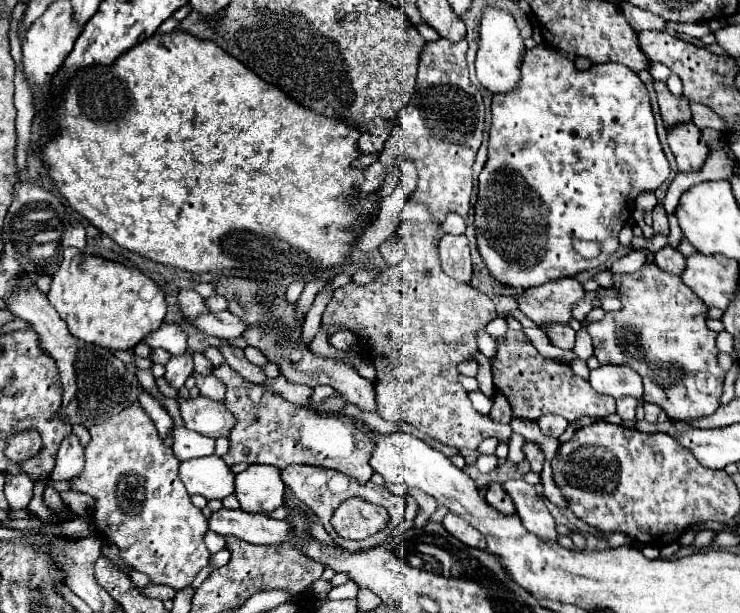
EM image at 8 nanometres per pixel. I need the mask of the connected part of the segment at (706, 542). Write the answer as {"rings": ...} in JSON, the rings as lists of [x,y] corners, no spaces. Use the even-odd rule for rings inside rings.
{"rings":[[[703,530],[699,532],[695,538],[693,546],[697,549],[701,549],[701,547],[708,547],[717,533],[718,531],[715,530]]]}

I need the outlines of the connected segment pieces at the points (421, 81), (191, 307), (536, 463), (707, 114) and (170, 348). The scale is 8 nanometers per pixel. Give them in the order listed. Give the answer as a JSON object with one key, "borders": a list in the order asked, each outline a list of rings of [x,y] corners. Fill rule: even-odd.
{"borders":[[[[439,38],[425,46],[419,62],[415,94],[411,102],[399,110],[395,128],[387,138],[379,158],[363,170],[365,180],[353,192],[357,198],[367,198],[367,194],[377,192],[383,186],[385,176],[389,174],[389,166],[411,160],[417,168],[419,178],[415,192],[409,194],[409,200],[413,198],[415,202],[425,202],[433,212],[433,222],[437,224],[443,224],[449,212],[463,216],[467,224],[469,200],[473,190],[471,166],[481,146],[485,112],[479,90],[469,82],[465,52],[465,40],[451,44]]],[[[179,290],[177,304],[179,304],[181,314],[183,314],[185,318],[197,318],[199,314],[207,312],[207,308],[205,308],[205,304],[203,304],[203,298],[201,298],[195,290]]],[[[527,441],[524,446],[524,453],[530,462],[531,470],[541,474],[543,470],[543,460],[545,460],[545,458],[543,458],[543,452],[541,452],[540,448],[535,443]]],[[[691,104],[693,112],[693,122],[703,130],[703,128],[713,128],[713,130],[723,130],[723,120],[707,106],[697,106]]],[[[163,324],[161,330],[155,330],[145,342],[151,348],[165,348],[171,354],[185,354],[187,350],[187,334],[177,324]]]]}

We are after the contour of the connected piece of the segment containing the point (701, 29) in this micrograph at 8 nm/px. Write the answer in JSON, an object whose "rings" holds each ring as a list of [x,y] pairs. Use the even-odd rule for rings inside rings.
{"rings":[[[667,22],[665,26],[667,26],[667,30],[681,32],[685,36],[693,36],[693,38],[701,38],[711,32],[705,22]]]}

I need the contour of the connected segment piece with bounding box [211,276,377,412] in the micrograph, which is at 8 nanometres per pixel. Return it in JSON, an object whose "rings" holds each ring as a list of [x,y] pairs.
{"rings":[[[221,276],[211,282],[215,288],[215,294],[223,296],[229,304],[227,310],[237,314],[241,322],[245,324],[243,340],[249,346],[259,348],[269,362],[275,362],[281,370],[281,376],[285,376],[287,382],[293,384],[305,384],[305,386],[321,386],[329,384],[337,392],[341,392],[351,404],[357,404],[359,408],[367,412],[377,410],[375,402],[375,388],[369,380],[361,378],[357,370],[337,358],[317,356],[311,352],[309,344],[301,342],[301,326],[303,318],[297,316],[297,304],[287,302],[285,298],[285,286],[279,282],[259,282],[249,278],[235,278],[235,276]]]}

